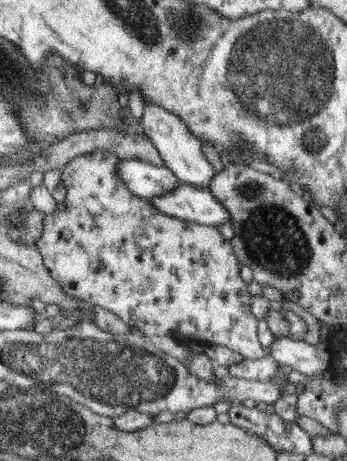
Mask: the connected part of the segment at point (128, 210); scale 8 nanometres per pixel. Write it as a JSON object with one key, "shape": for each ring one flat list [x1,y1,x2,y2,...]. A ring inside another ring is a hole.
{"shape":[[108,150,93,151,88,155,78,156,70,160,66,167,61,169,61,182,66,187,66,210,62,213,57,212,45,216,45,223,42,226,41,235,38,237,36,244,39,251,43,253,44,264,47,264,51,275,60,283,60,287,68,295,110,310,112,314,116,314,120,320,129,324,130,327,138,328,140,332,144,332,144,338,152,336,168,336,173,339,192,338,192,340,201,340,202,342,212,342,212,344,217,344,218,346,226,346,226,348,242,354,244,359,259,360,268,356,262,342,258,342,259,336,256,336,256,332,259,332,259,324,258,320,256,320,257,316,252,314,252,296,248,292,247,284,240,276,241,264,231,241,224,238,218,227,165,216,158,210,155,210,156,208,150,204,148,198,142,198,142,196,136,196,134,192,130,192,126,188,126,184,120,180,120,176,116,176,118,174,117,164,119,164,119,160,120,158,114,156]]}

